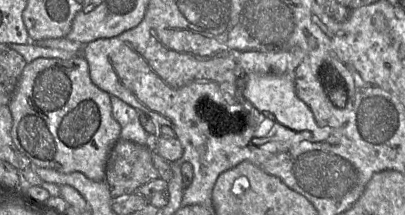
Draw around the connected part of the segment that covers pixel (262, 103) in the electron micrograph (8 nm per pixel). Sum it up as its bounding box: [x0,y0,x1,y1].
[243,74,329,140]

